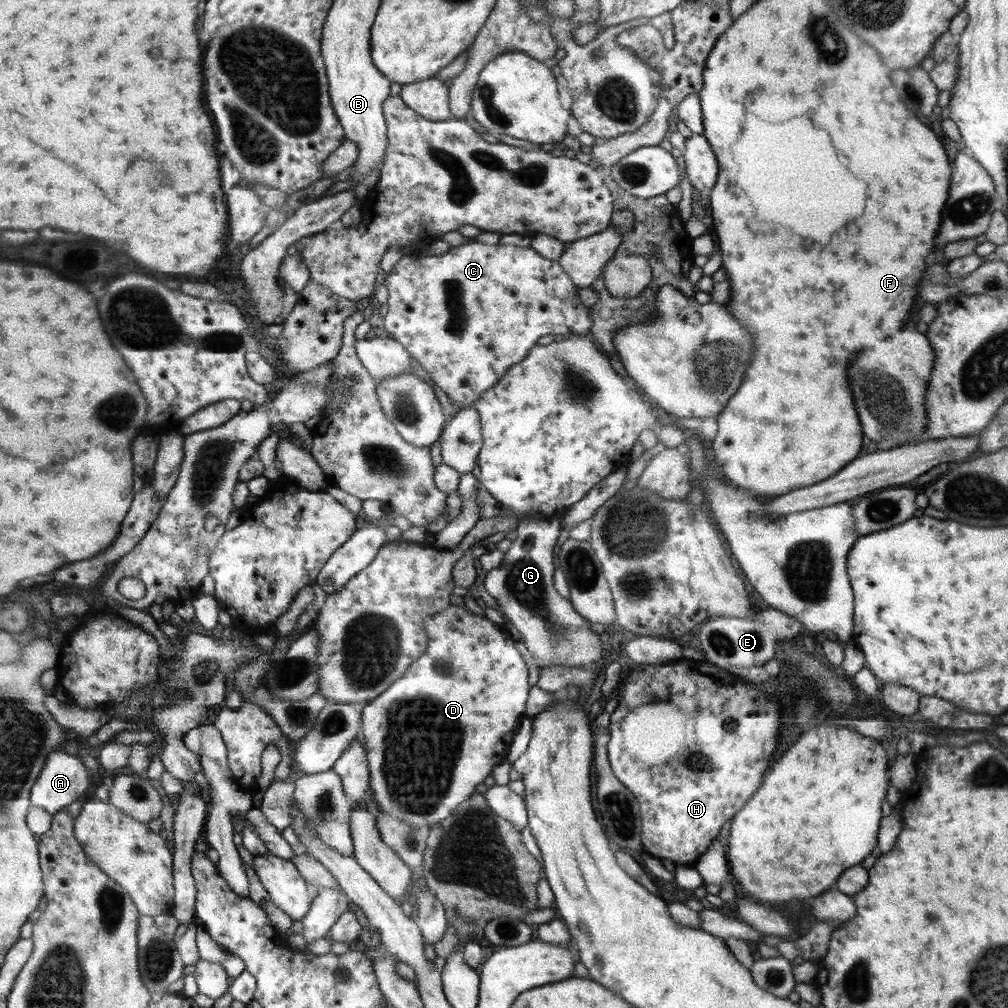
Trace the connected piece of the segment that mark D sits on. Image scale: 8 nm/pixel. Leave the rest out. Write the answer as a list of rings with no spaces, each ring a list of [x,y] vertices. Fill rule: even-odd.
[[[451,605],[442,612],[426,617],[425,626],[428,644],[422,656],[410,664],[404,675],[390,684],[382,695],[360,707],[361,731],[365,738],[365,753],[370,777],[369,788],[373,790],[373,800],[382,808],[382,813],[394,816],[400,821],[406,821],[423,831],[450,816],[461,802],[468,800],[475,793],[476,786],[490,775],[492,769],[506,760],[517,722],[523,717],[526,710],[525,706],[531,688],[528,666],[526,666],[524,658],[520,656],[520,652],[516,650],[516,642],[512,640],[512,635],[508,632],[507,627],[492,623],[485,618],[483,612],[474,607],[460,608],[460,606]]]

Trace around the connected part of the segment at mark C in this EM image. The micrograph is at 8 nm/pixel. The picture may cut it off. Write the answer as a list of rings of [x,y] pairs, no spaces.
[[[480,242],[467,243],[460,246],[450,246],[447,252],[438,256],[420,256],[414,252],[404,255],[391,269],[387,276],[388,284],[388,312],[384,317],[384,327],[392,338],[406,349],[412,357],[420,362],[438,388],[441,388],[451,400],[451,404],[458,408],[474,406],[475,402],[490,388],[492,388],[502,375],[513,364],[526,358],[528,351],[537,346],[538,339],[548,334],[581,335],[588,332],[592,326],[590,308],[581,303],[579,289],[564,272],[562,265],[556,260],[548,260],[540,256],[532,247],[513,246],[510,244],[482,244]]]

